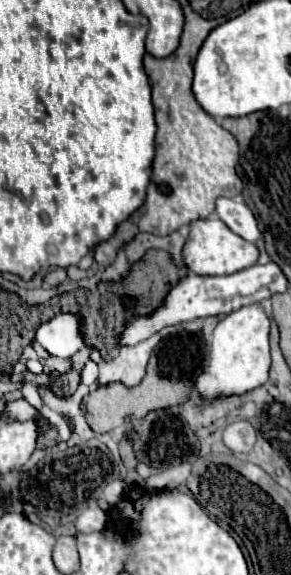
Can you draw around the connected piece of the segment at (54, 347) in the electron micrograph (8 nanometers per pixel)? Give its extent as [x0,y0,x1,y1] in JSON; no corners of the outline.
[35,312,87,358]

